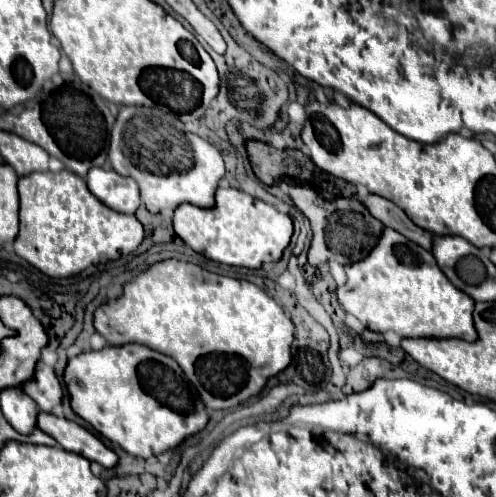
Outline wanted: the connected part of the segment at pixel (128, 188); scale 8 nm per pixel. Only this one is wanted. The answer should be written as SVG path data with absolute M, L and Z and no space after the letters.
M92 167L88 171L86 185L92 195L118 213L136 213L140 207L136 181L132 181L132 177L120 177L114 169Z

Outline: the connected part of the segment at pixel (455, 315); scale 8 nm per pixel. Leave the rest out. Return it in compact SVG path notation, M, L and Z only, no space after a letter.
M384 229L380 241L376 243L376 249L372 249L372 253L368 253L364 261L358 261L356 265L346 265L346 277L346 283L336 289L338 303L344 307L344 311L358 317L358 321L370 331L394 331L400 337L458 337L464 341L476 339L476 329L472 321L474 301L446 279L430 251L408 241L394 229Z

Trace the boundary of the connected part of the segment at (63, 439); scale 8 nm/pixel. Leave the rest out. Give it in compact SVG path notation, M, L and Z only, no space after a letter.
M40 413L38 417L38 429L52 435L66 451L78 453L90 461L96 461L104 467L116 465L116 453L110 451L98 437L94 437L90 431L80 427L78 423L56 417L52 413Z

